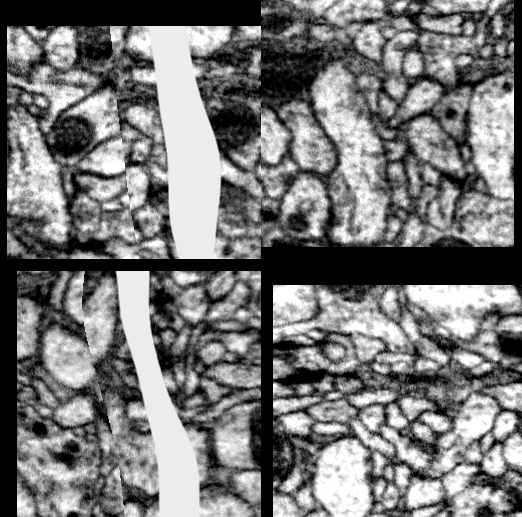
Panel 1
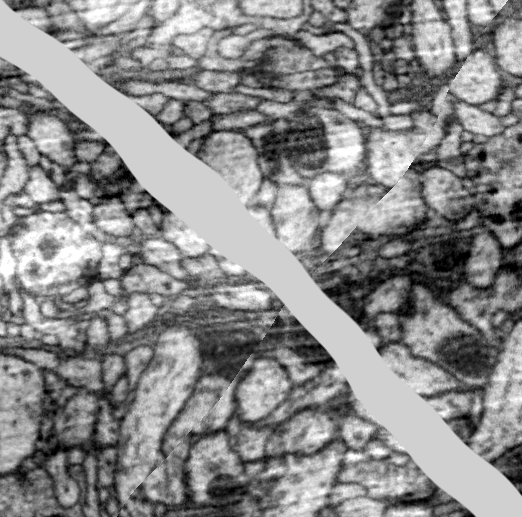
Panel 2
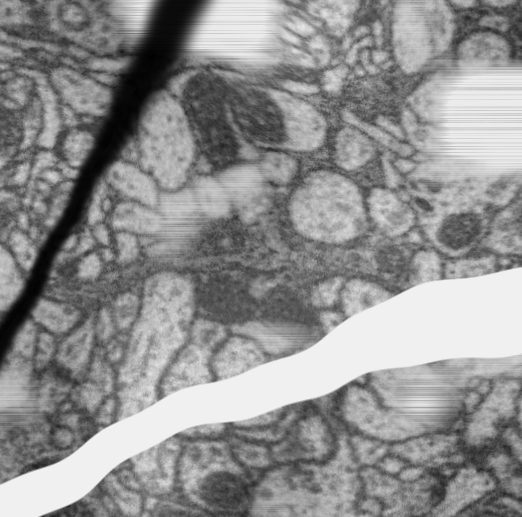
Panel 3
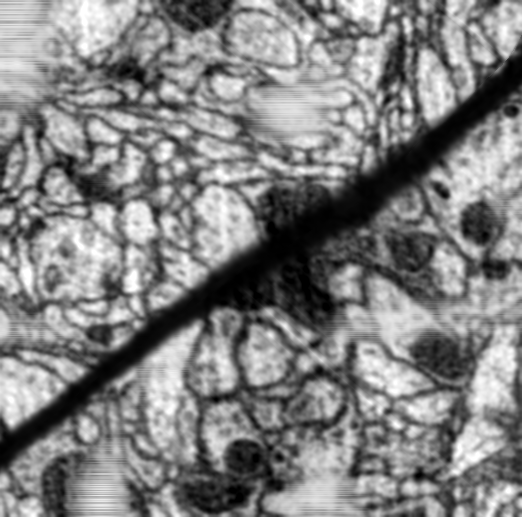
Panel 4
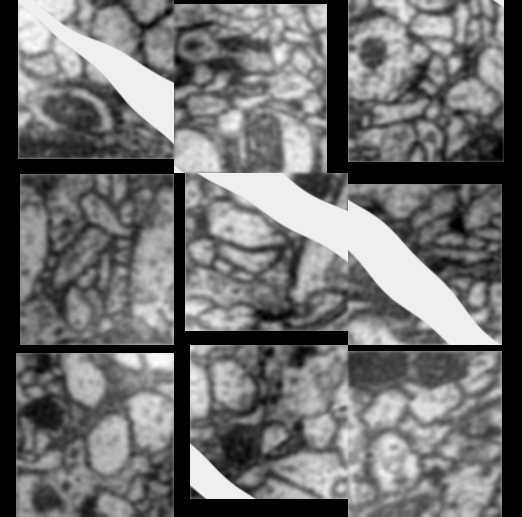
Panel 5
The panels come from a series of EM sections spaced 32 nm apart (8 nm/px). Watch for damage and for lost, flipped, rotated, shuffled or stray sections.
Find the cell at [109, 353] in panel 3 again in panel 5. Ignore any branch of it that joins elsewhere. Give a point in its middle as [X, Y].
[125, 213]

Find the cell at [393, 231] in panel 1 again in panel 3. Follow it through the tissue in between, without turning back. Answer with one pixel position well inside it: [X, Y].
[127, 478]

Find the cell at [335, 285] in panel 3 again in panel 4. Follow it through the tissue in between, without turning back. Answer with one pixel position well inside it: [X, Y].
[347, 282]

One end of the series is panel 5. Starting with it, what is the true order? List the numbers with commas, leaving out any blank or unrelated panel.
5, 1, 2, 4, 3

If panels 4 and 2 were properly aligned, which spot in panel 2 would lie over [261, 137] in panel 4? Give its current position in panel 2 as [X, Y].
[262, 84]

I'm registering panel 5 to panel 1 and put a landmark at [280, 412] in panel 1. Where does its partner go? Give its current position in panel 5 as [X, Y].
[248, 107]

